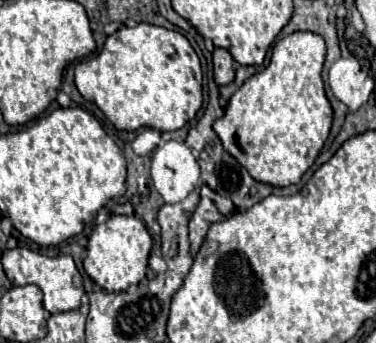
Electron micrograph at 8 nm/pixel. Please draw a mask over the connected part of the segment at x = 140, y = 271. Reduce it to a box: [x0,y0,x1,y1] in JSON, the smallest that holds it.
[84,215,152,291]

